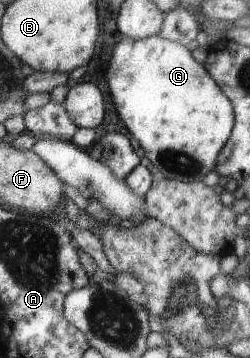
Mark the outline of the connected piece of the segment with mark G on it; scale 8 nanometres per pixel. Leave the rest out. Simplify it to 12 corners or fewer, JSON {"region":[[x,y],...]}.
{"region":[[123,38],[107,84],[162,176],[197,183],[234,109],[185,46]]}

